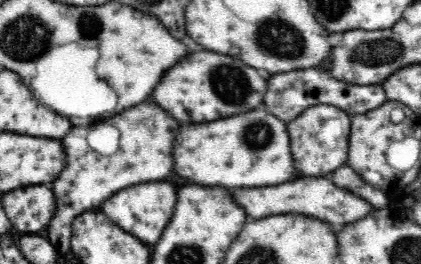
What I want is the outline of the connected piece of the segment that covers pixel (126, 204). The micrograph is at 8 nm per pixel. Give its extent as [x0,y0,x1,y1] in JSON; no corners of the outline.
[99,181,177,243]

